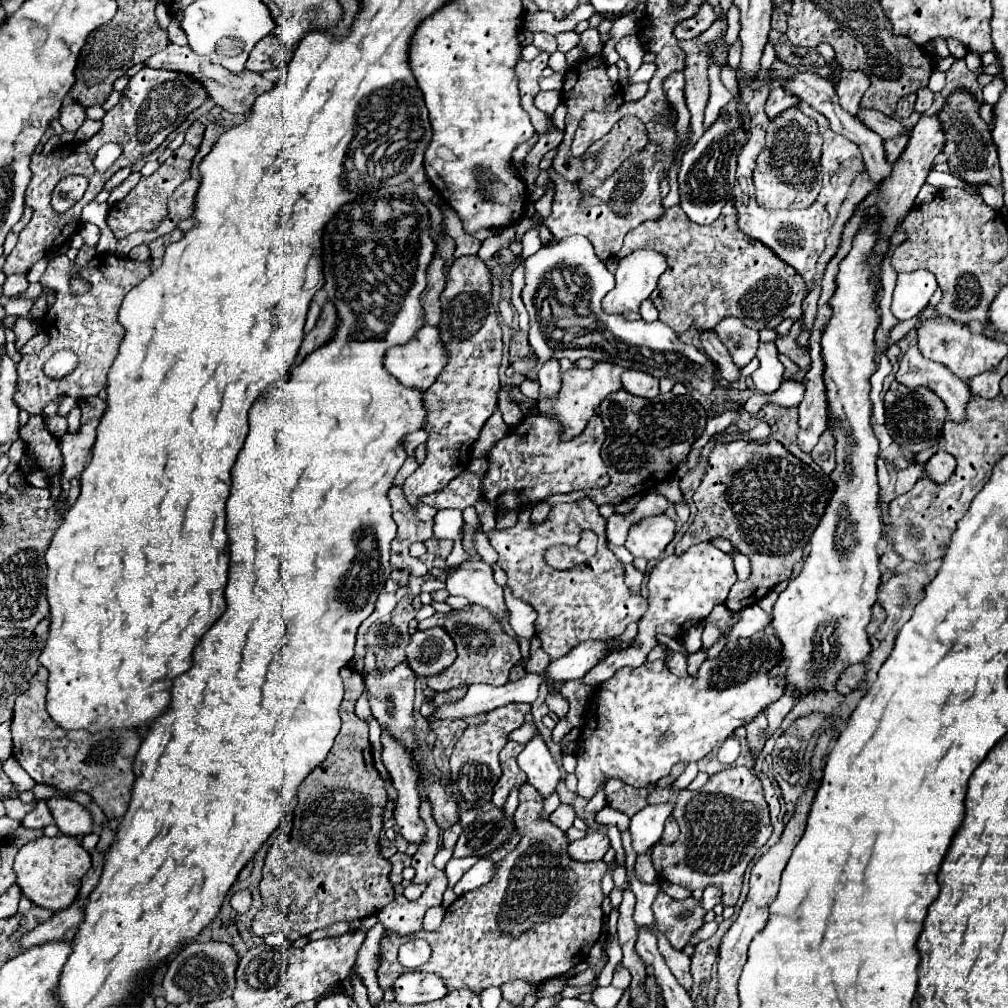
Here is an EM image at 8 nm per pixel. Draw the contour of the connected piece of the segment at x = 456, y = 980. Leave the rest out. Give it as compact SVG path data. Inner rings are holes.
M528 782L520 787L519 805L513 817L517 833L521 835L519 845L503 857L493 873L493 879L479 889L467 891L451 907L447 907L445 919L441 927L433 933L413 933L405 937L397 937L387 931L381 941L381 965L377 969L377 979L381 989L391 989L393 981L405 971L405 967L397 961L397 951L403 943L411 939L425 939L433 955L431 959L419 967L419 971L431 971L445 979L449 989L469 989L473 993L481 993L485 987L499 987L507 981L523 979L531 983L541 983L555 975L567 973L577 963L585 961L595 941L599 941L603 931L603 911L601 903L605 899L601 891L601 879L607 871L605 861L581 863L569 857L567 853L567 835L553 825L549 819L543 819L544 799Z

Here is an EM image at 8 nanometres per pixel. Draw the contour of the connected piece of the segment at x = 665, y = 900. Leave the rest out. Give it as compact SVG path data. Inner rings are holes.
M659 891L655 903L653 903L653 915L657 921L657 929L667 935L671 945L681 951L691 935L703 925L705 911L699 907L699 901L685 899L675 901L665 891Z

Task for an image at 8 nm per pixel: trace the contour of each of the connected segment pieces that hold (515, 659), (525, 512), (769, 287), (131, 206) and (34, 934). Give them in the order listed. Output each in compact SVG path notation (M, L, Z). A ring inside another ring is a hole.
M467 605L457 611L435 613L433 617L419 623L419 629L429 629L429 627L445 627L457 645L455 663L451 667L447 667L445 671L441 671L437 677L433 675L427 679L427 687L433 691L451 689L451 687L459 685L461 681L487 683L487 685L495 685L495 687L505 685L509 681L511 667L515 663L519 663L519 659L521 659L519 645L509 635L503 633L501 623L497 623L493 619L493 615L481 605Z
M581 499L575 503L561 503L555 505L549 513L549 517L545 519L543 525L531 525L531 509L525 507L519 511L519 521L515 527L505 529L505 531L495 531L493 535L489 535L491 545L495 547L495 551L499 553L499 561L497 565L507 573L507 585L511 587L513 597L525 601L527 605L531 605L537 611L537 621L535 621L535 635L541 641L541 649L551 657L551 659L559 659L563 655L567 655L573 647L577 647L577 643L583 641L607 641L611 637L621 635L629 623L639 621L645 611L647 611L647 599L643 597L631 597L625 583L623 583L623 563L613 555L613 551L607 547L607 535L605 535L605 527L607 521L605 517L601 517L599 507L589 499ZM591 529L593 533L597 533L599 543L597 543L597 553L585 561L583 565L577 565L573 569L567 571L557 571L553 567L547 567L545 561L545 551L553 545L577 545L579 543L579 535L583 531Z
M733 201L723 207L721 215L711 225L697 225L689 221L685 211L681 211L681 205L673 205L665 211L661 219L641 223L637 229L629 231L625 235L623 247L619 251L619 257L623 259L627 253L633 253L637 249L655 249L667 257L669 267L659 279L657 289L651 293L651 301L659 311L659 321L669 325L677 335L689 329L689 325L695 321L697 329L713 329L717 321L721 321L727 315L739 317L745 321L745 325L761 331L761 329L775 329L783 319L801 321L803 319L803 301L807 293L811 291L809 285L789 267L787 263L781 263L773 251L763 247L763 243L757 243L757 239L749 239L739 227L737 227L737 207Z
M194 122L185 131L185 143L149 177L141 177L141 181L127 193L127 197L119 203L115 203L107 215L107 225L115 233L117 239L123 239L135 231L153 231L159 227L161 219L167 215L167 199L175 191L177 185L181 185L185 179L189 179L189 167L191 159L199 151L201 139L203 139L205 126L200 122Z
M73 903L63 911L57 911L49 921L41 923L33 931L21 939L21 947L33 947L33 945L43 945L47 941L57 941L57 939L73 939L77 933L77 927L83 919L83 909L85 903Z

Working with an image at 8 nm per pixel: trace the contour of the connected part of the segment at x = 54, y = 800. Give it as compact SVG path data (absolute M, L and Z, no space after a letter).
M51 797L49 807L63 835L83 837L83 835L93 833L93 825L95 825L93 817L83 805L65 797Z

